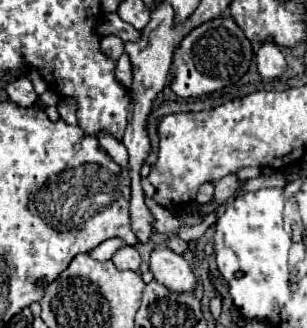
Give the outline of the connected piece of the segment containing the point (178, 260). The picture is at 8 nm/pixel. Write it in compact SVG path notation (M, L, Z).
M165 245L151 253L151 273L155 275L155 281L171 293L193 293L197 287L197 277L185 257Z

